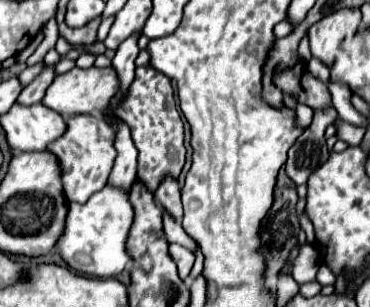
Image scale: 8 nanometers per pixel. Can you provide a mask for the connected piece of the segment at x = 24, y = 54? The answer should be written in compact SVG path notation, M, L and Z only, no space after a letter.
M41 31L36 35L36 37L34 37L34 39L32 39L32 41L30 41L28 46L18 54L18 61L16 63L25 63L26 59L32 53L34 53L34 51L37 49L38 45L42 42L43 39L44 33L43 31Z

